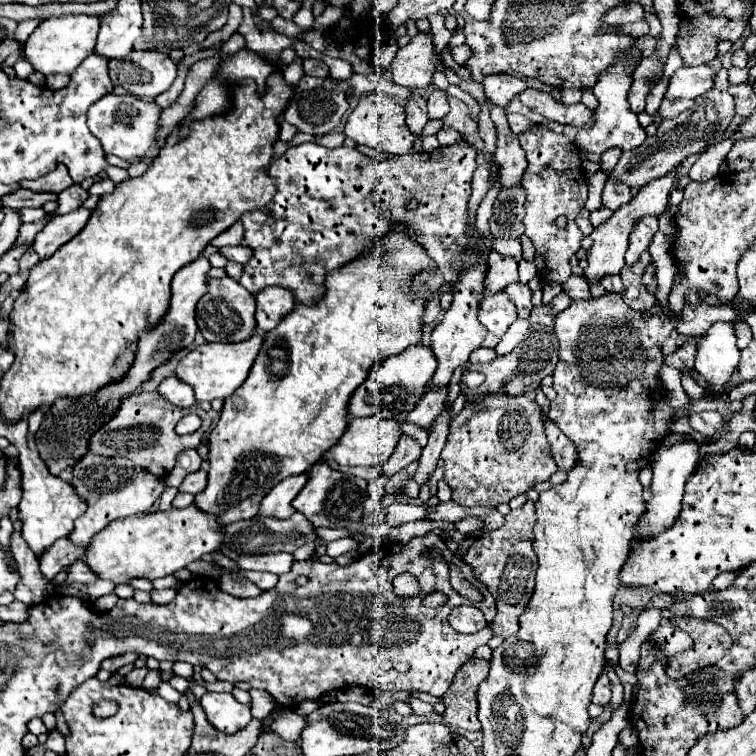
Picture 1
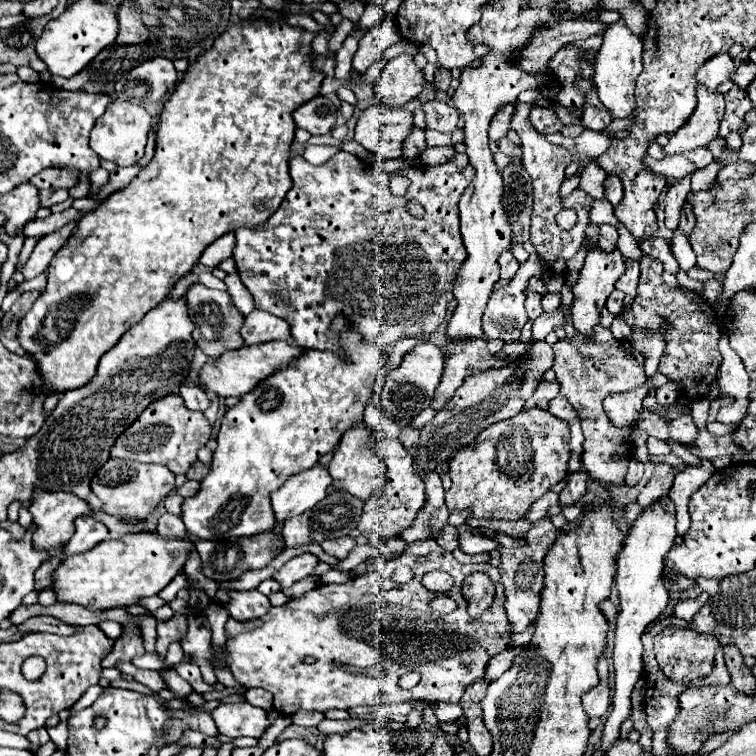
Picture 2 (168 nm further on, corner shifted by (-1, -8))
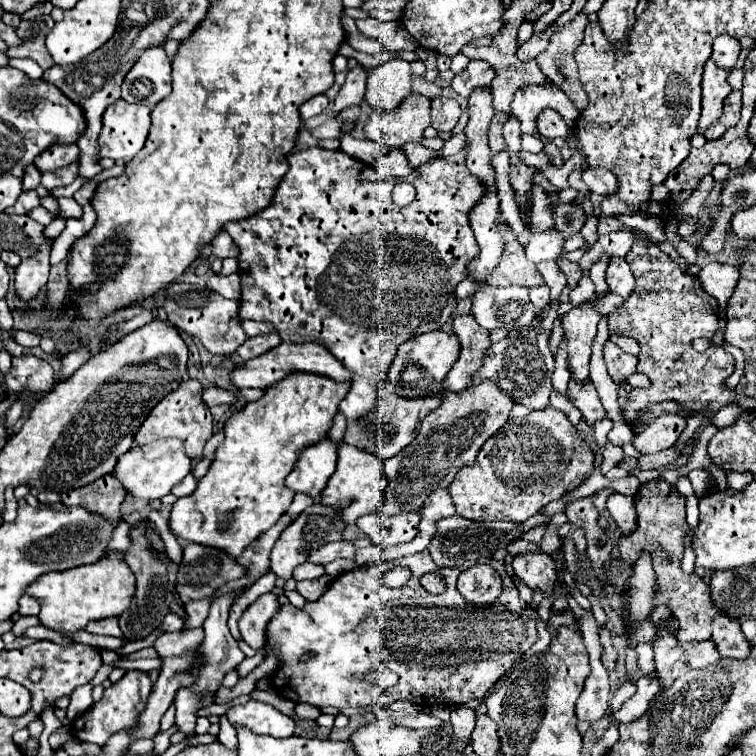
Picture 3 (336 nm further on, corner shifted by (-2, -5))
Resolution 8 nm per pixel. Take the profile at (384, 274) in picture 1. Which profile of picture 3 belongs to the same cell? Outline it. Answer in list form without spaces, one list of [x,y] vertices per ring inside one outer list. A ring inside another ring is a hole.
[[[291,372],[281,382],[265,388],[263,398],[257,402],[245,404],[241,410],[233,412],[233,416],[225,422],[225,440],[223,446],[217,448],[213,464],[209,472],[199,480],[197,490],[185,498],[177,498],[171,510],[169,526],[177,538],[199,542],[205,546],[221,548],[229,556],[241,556],[241,552],[255,542],[265,530],[269,530],[289,508],[293,502],[293,492],[285,490],[285,478],[295,468],[299,454],[307,444],[323,440],[337,414],[339,402],[347,396],[351,388],[351,380],[337,382],[329,380],[327,376],[305,374],[305,372]]]

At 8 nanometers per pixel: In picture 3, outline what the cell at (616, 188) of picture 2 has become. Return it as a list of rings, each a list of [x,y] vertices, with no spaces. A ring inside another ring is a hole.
[[[585,168],[583,170],[583,182],[595,194],[607,196],[607,194],[617,192],[617,178],[613,176],[613,172],[609,172],[605,168]]]

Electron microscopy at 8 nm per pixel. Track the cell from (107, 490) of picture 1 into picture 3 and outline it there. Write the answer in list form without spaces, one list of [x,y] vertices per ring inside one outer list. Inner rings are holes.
[[[165,438],[147,446],[133,446],[129,452],[125,452],[125,456],[121,456],[121,460],[117,460],[117,468],[113,470],[111,476],[121,482],[127,494],[139,496],[143,500],[159,500],[165,494],[169,494],[171,488],[183,476],[189,474],[189,470],[191,460],[183,452],[181,442],[177,438]]]

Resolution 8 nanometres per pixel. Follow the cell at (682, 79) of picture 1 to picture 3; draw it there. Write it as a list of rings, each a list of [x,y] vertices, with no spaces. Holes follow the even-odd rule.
[[[719,36],[715,42],[713,42],[713,62],[719,66],[719,68],[725,68],[725,70],[733,70],[733,66],[737,64],[737,58],[739,58],[739,40],[737,38],[731,38],[731,36]]]

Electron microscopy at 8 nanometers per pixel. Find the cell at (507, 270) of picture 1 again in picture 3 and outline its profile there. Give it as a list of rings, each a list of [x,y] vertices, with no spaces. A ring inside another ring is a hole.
[[[509,228],[503,230],[503,236],[505,236],[505,252],[503,252],[501,262],[497,264],[495,272],[489,276],[489,284],[491,286],[519,284],[519,286],[525,286],[525,288],[541,286],[543,276],[537,272],[535,264],[531,264],[525,258],[523,244],[517,242],[517,238],[513,236],[513,232]]]

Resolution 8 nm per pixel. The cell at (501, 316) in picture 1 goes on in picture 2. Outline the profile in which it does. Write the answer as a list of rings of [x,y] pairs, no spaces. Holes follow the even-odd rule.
[[[532,253],[522,265],[520,265],[520,271],[516,273],[516,277],[512,279],[512,283],[508,283],[506,287],[500,287],[496,289],[490,299],[488,299],[488,305],[486,305],[486,311],[484,311],[484,317],[482,317],[482,331],[484,331],[484,337],[486,339],[502,339],[502,341],[514,341],[520,337],[520,331],[524,327],[524,323],[528,321],[528,315],[526,315],[526,309],[524,309],[524,301],[526,301],[526,285],[528,285],[528,279],[532,275],[542,275],[544,273],[544,267],[546,263],[540,259],[540,255]]]

